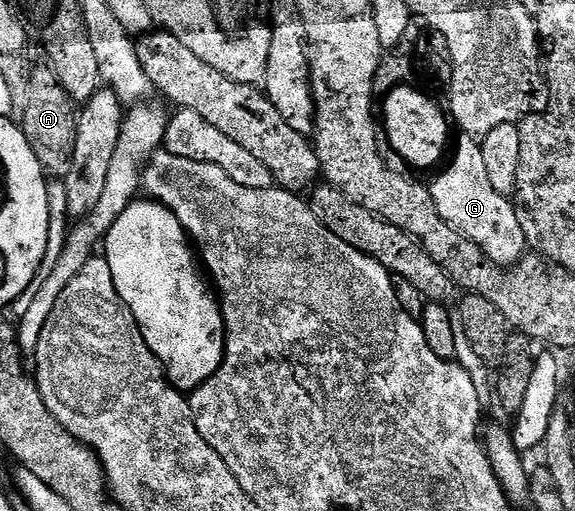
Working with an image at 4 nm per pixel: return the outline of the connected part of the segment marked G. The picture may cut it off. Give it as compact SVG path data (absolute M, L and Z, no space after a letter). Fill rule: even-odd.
M461 135L459 139L454 144L456 157L447 161L448 169L436 181L431 181L432 201L440 217L450 227L474 242L474 246L482 249L494 263L509 269L519 264L529 251L526 234L522 234L522 222L518 222L515 203L494 190L479 143L470 136Z

